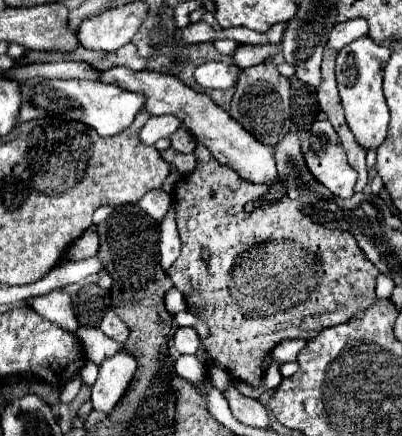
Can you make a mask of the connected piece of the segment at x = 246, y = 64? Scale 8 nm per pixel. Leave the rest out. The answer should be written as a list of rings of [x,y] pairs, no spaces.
[[[263,44],[263,46],[239,46],[233,54],[231,54],[231,60],[239,66],[239,68],[251,68],[255,64],[261,64],[265,62],[269,56],[277,54],[279,52],[279,46],[269,46],[269,44]]]

